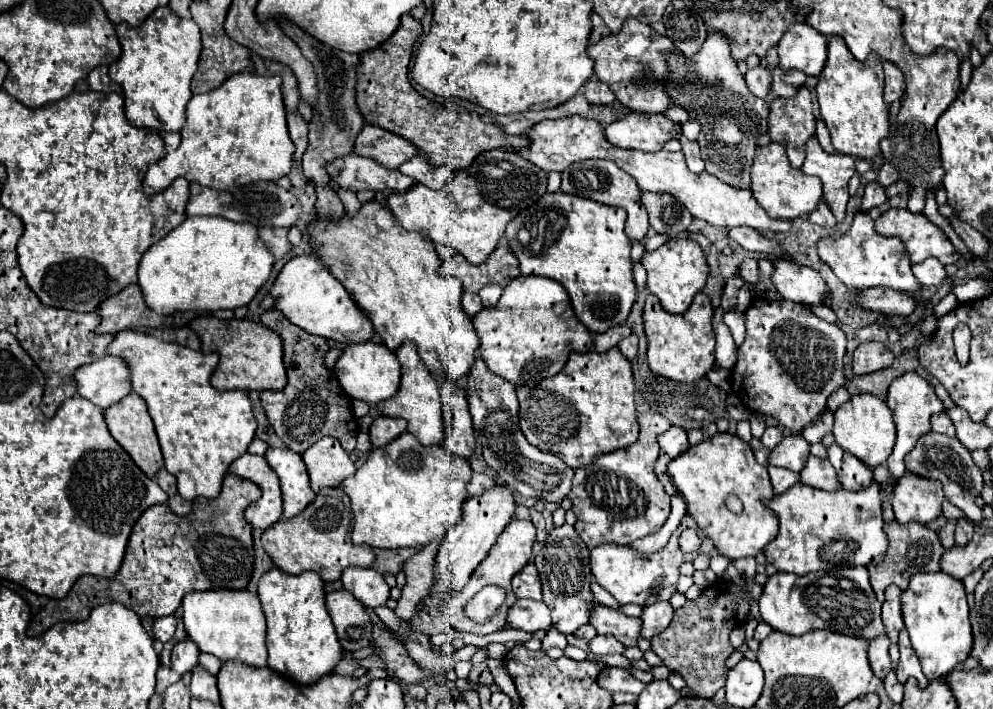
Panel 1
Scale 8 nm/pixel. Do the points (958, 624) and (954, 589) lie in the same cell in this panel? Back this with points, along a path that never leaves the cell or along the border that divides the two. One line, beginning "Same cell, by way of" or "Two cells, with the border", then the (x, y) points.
Same cell, by way of (956, 622)

